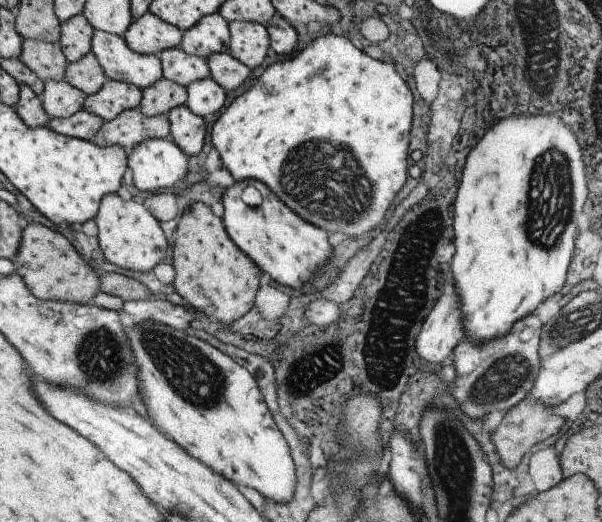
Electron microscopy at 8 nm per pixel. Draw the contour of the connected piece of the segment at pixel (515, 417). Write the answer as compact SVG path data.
M527 397L514 406L512 410L506 413L502 418L502 422L494 429L494 434L491 434L492 442L495 444L495 449L506 468L513 469L525 457L526 452L534 446L544 442L546 438L554 436L560 432L565 422L564 417L554 414L554 407L549 407L532 397Z

